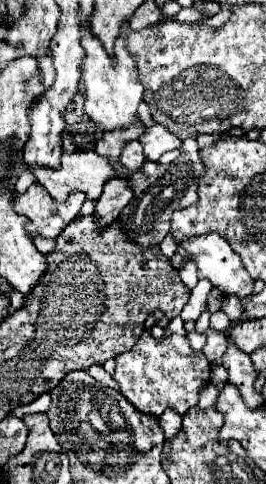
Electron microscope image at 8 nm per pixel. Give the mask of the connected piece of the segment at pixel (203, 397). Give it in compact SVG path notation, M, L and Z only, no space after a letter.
M210 382L208 386L204 386L204 390L200 390L200 400L198 400L198 406L202 406L202 408L214 406L214 404L216 404L216 398L218 398L218 388Z

